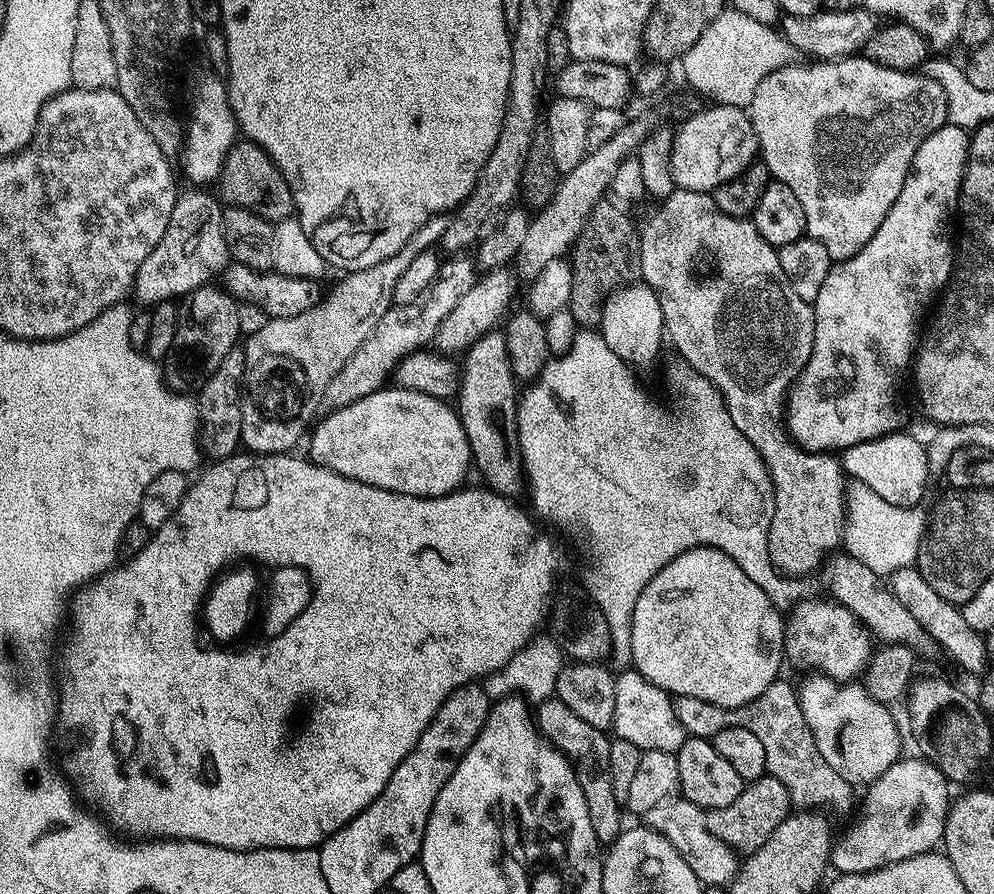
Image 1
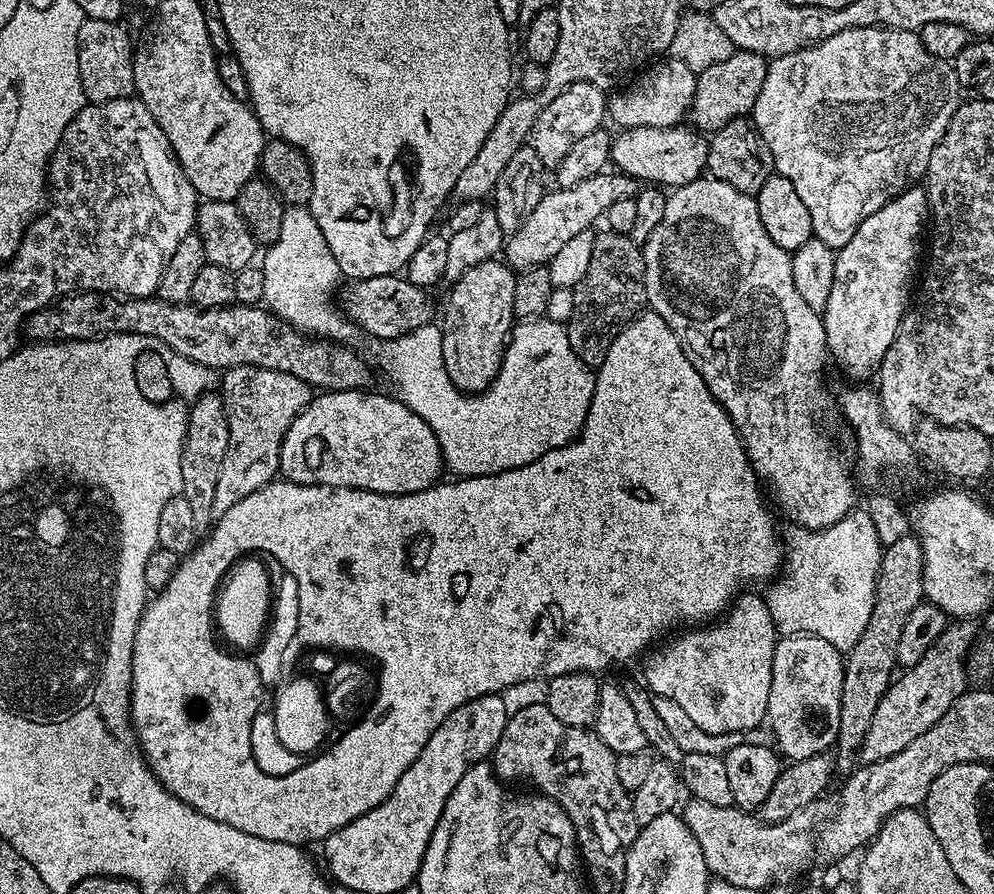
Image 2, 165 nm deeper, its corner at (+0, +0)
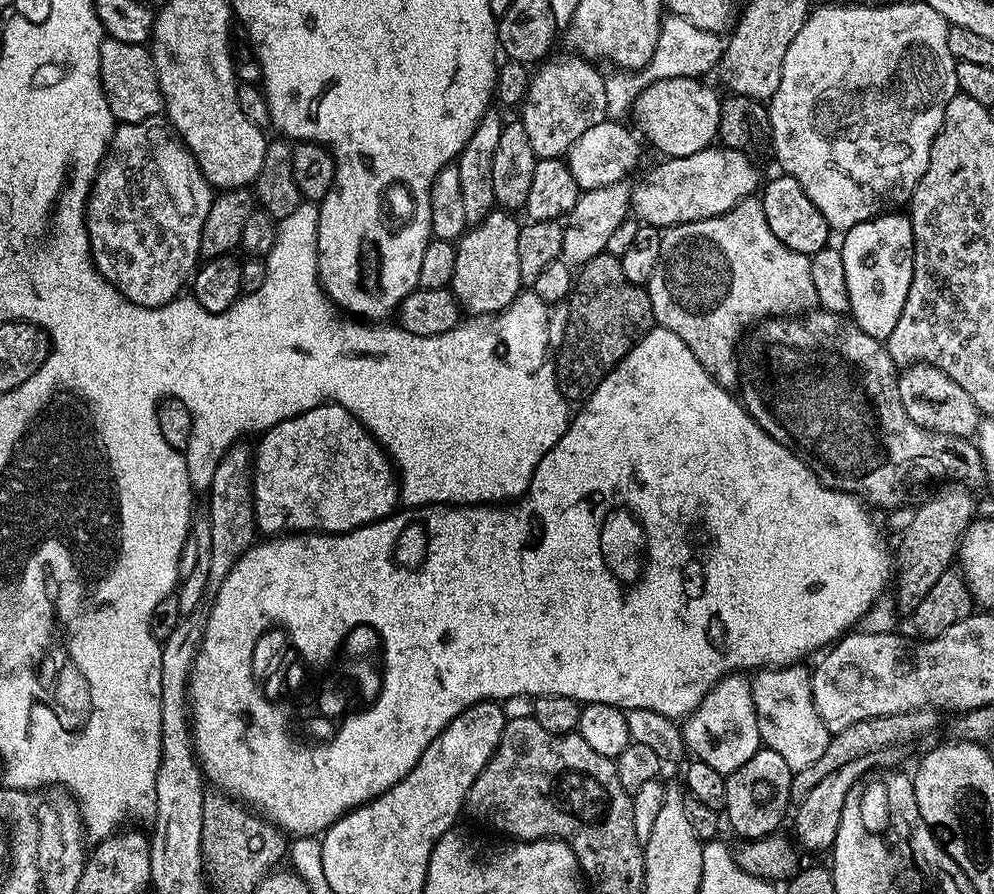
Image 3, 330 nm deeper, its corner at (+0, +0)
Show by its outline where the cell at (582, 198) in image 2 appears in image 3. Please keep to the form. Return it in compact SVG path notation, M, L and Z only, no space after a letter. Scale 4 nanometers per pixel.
M713 146L698 150L698 154L686 154L685 156L669 156L661 159L657 168L648 172L648 177L641 184L632 184L630 188L630 212L636 220L645 225L666 229L676 224L694 222L702 218L714 218L718 214L726 214L738 202L749 199L752 192L761 187L760 172L752 165L747 151L727 146Z

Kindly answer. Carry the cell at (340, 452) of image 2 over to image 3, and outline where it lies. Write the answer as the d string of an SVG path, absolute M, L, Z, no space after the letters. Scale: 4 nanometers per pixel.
M320 404L317 408L304 409L301 416L295 416L289 420L283 420L281 424L275 424L259 437L260 449L255 449L252 458L252 510L254 513L254 524L264 534L307 534L310 532L349 532L355 528L361 528L372 524L376 520L384 520L393 512L397 511L400 500L400 486L398 483L398 472L388 453L382 445L369 434L367 428L360 423L350 410L346 410L337 404Z

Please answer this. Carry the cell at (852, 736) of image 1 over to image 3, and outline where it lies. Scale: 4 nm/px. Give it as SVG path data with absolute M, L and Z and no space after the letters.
M803 663L786 668L762 668L751 677L754 714L758 718L758 734L763 747L774 750L790 766L793 773L806 770L817 758L826 754L830 733L822 722L812 697L812 673Z

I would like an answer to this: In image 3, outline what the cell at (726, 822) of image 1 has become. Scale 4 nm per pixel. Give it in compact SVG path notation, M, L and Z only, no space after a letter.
M920 708L917 712L903 712L902 714L890 714L889 716L879 716L878 718L866 718L862 722L854 722L854 726L846 726L846 730L835 733L829 739L826 754L822 758L817 758L806 770L798 770L792 777L792 798L799 802L822 782L829 774L834 774L846 762L854 762L854 758L869 756L871 752L879 752L882 748L890 748L899 745L900 740L908 740L911 736L924 736L927 732L932 732L936 728L937 713L931 708Z

